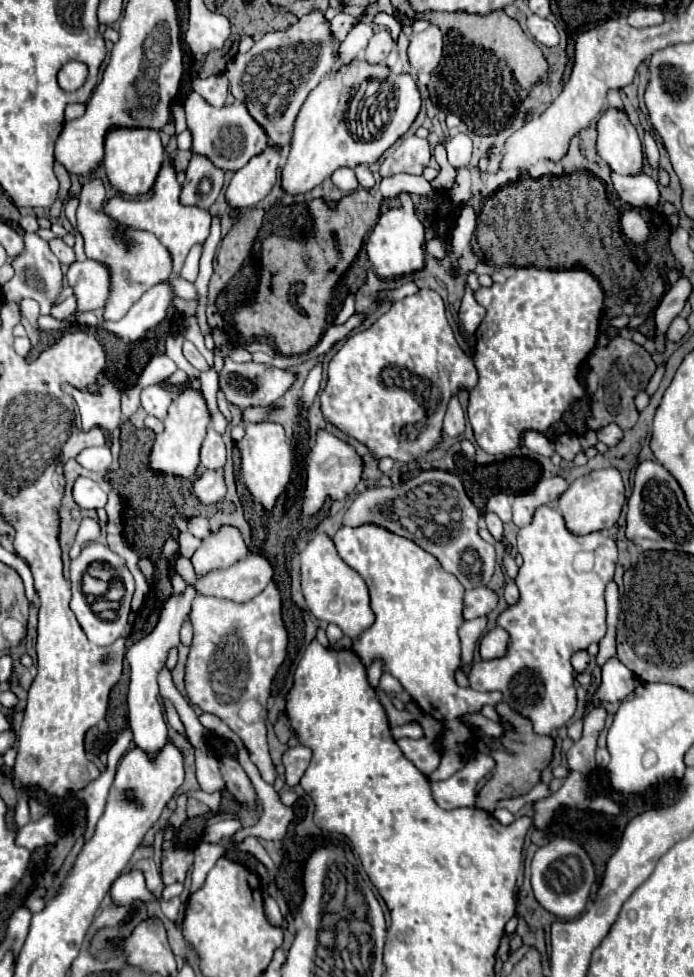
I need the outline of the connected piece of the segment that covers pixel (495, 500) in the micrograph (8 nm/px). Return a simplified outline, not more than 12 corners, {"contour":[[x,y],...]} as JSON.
{"contour":[[494,494],[486,502],[486,510],[512,520],[513,494]]}

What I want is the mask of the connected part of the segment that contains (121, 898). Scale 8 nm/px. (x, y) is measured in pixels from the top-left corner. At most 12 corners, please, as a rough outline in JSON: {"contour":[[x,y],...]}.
{"contour":[[142,870],[120,874],[110,886],[114,906],[152,900]]}

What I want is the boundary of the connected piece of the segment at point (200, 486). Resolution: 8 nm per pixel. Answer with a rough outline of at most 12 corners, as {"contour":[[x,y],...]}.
{"contour":[[206,470],[194,482],[194,494],[204,504],[226,496],[224,474]]}

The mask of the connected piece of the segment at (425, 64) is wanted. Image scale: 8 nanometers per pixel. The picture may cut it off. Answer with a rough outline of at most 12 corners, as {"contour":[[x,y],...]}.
{"contour":[[438,26],[409,37],[407,55],[418,72],[442,60]]}

